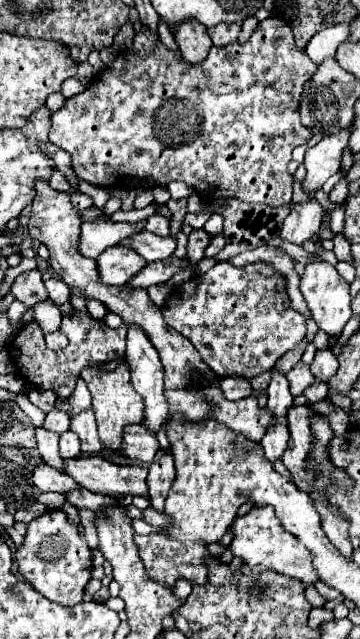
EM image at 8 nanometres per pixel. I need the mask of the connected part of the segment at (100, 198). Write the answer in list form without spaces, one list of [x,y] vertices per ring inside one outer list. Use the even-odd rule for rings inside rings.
[[[78,179],[78,189],[80,189],[82,193],[90,195],[90,197],[94,199],[94,205],[96,205],[98,209],[102,209],[104,203],[108,201],[108,197],[110,197],[104,189],[100,189],[100,187],[96,187],[96,185],[90,185],[90,183],[86,183],[86,181],[80,181],[80,179]]]

